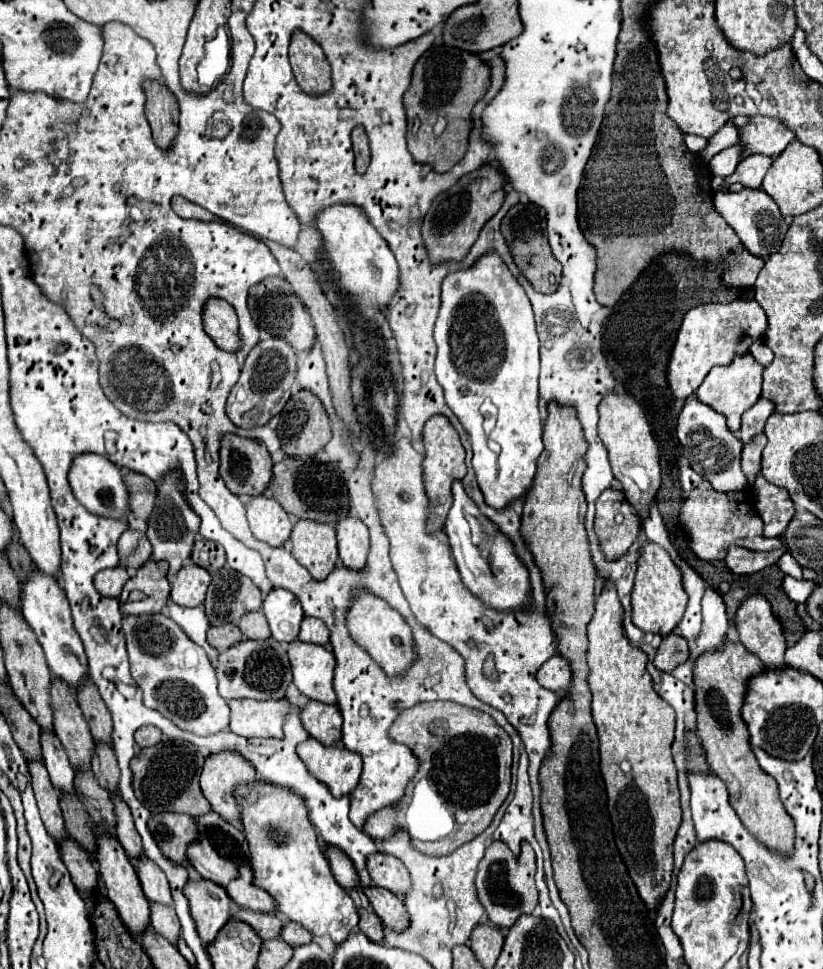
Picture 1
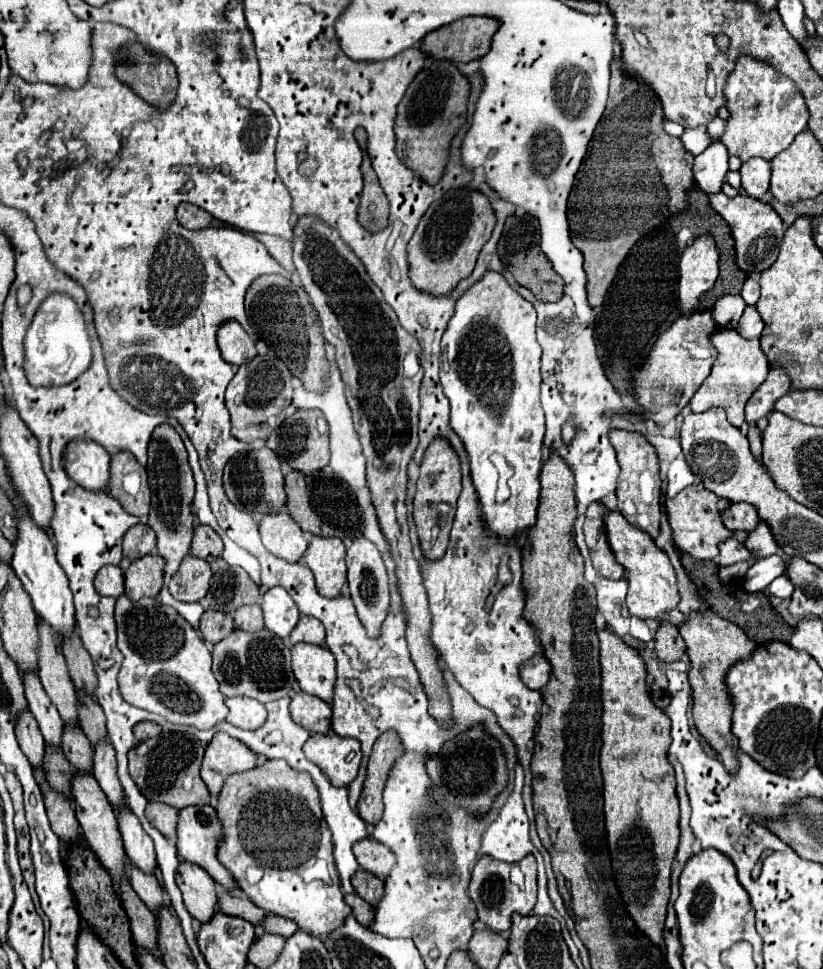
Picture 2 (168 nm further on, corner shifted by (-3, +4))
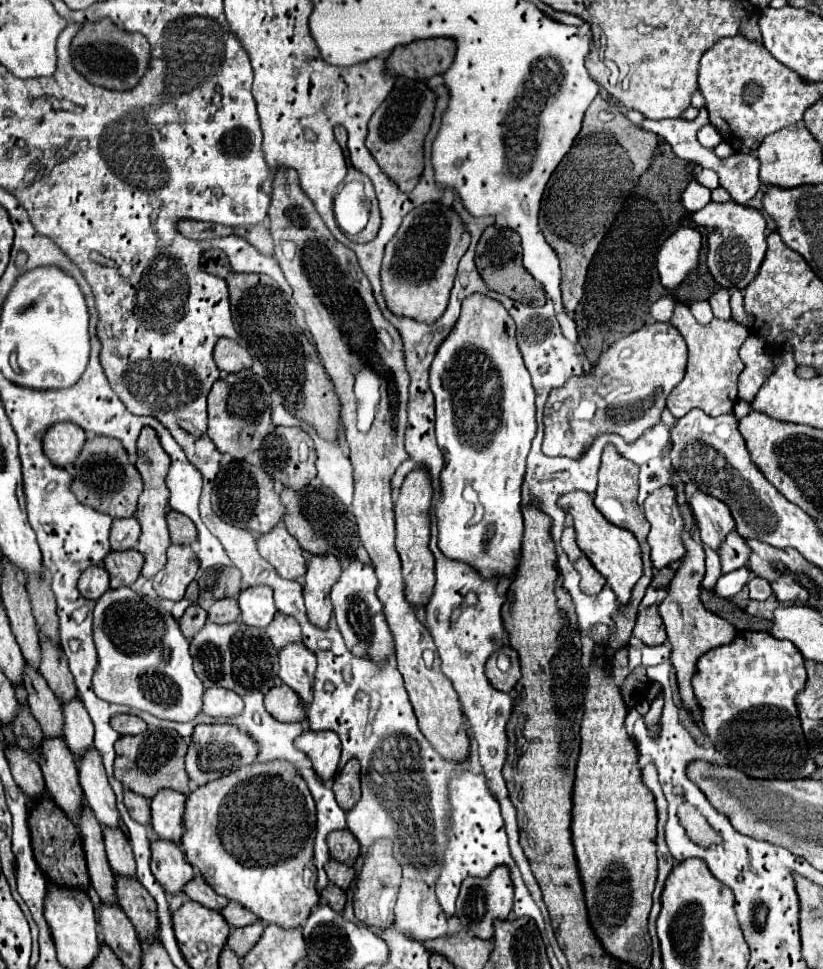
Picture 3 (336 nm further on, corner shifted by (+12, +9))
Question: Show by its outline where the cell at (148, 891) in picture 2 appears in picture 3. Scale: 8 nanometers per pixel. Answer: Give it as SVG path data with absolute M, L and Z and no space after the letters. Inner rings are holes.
M104 830L104 844L108 862L114 874L124 878L136 878L136 862L132 854L132 846L126 840L122 830Z

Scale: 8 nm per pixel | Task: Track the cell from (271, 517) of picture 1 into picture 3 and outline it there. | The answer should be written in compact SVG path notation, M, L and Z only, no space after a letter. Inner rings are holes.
M282 524L274 526L266 534L260 534L256 538L256 546L262 558L266 558L282 578L298 580L304 576L304 552L296 538L290 536Z

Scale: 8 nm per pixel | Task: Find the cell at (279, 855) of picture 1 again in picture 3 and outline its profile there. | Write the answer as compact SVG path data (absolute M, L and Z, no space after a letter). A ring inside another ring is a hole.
M284 760L252 762L248 766L236 768L228 776L222 776L218 780L212 780L208 784L192 790L192 794L186 800L184 822L186 822L186 832L184 832L184 838L182 838L182 848L184 848L184 856L188 858L188 862L200 870L200 874L216 890L216 894L222 894L228 900L236 900L244 908L248 908L254 914L258 914L262 922L266 922L266 924L278 924L282 928L298 928L298 926L304 926L304 922L308 920L308 916L312 914L312 910L320 904L320 894L318 894L316 886L306 886L304 884L304 866L310 866L310 862L312 862L314 838L316 838L316 810L314 810L314 800L312 800L312 794L310 794L308 786L306 786L304 778L298 774L298 770L290 762L284 762Z

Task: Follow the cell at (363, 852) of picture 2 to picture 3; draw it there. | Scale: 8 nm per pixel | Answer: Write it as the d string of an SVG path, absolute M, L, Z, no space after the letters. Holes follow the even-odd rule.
M334 830L326 838L330 854L334 860L342 864L354 864L360 854L360 842L356 842L354 834L350 830Z

